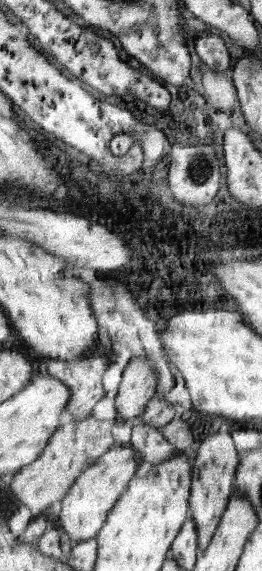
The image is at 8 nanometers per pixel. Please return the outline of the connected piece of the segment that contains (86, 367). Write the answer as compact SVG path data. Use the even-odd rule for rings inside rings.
M106 351L92 354L89 358L74 358L74 360L53 360L47 366L49 375L63 380L71 388L71 399L67 411L73 414L73 420L84 420L93 414L93 410L106 396L105 378L110 364L110 354Z

